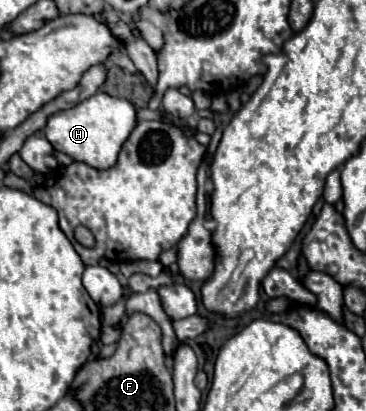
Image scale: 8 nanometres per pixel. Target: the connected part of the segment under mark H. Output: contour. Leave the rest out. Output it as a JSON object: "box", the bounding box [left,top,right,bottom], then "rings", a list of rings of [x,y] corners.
{"box":[42,92,136,170],"rings":[[[96,92],[88,100],[78,102],[68,110],[52,114],[42,132],[46,140],[54,146],[54,150],[68,154],[76,162],[86,162],[92,168],[104,170],[116,164],[118,152],[134,126],[136,126],[136,108],[128,100]]]}

